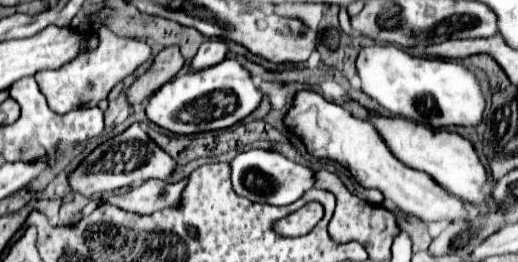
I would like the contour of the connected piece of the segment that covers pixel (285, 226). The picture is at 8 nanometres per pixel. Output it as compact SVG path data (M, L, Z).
M311 202L301 210L285 216L275 222L275 232L281 236L296 237L307 234L313 226L323 218L323 206L319 202Z

